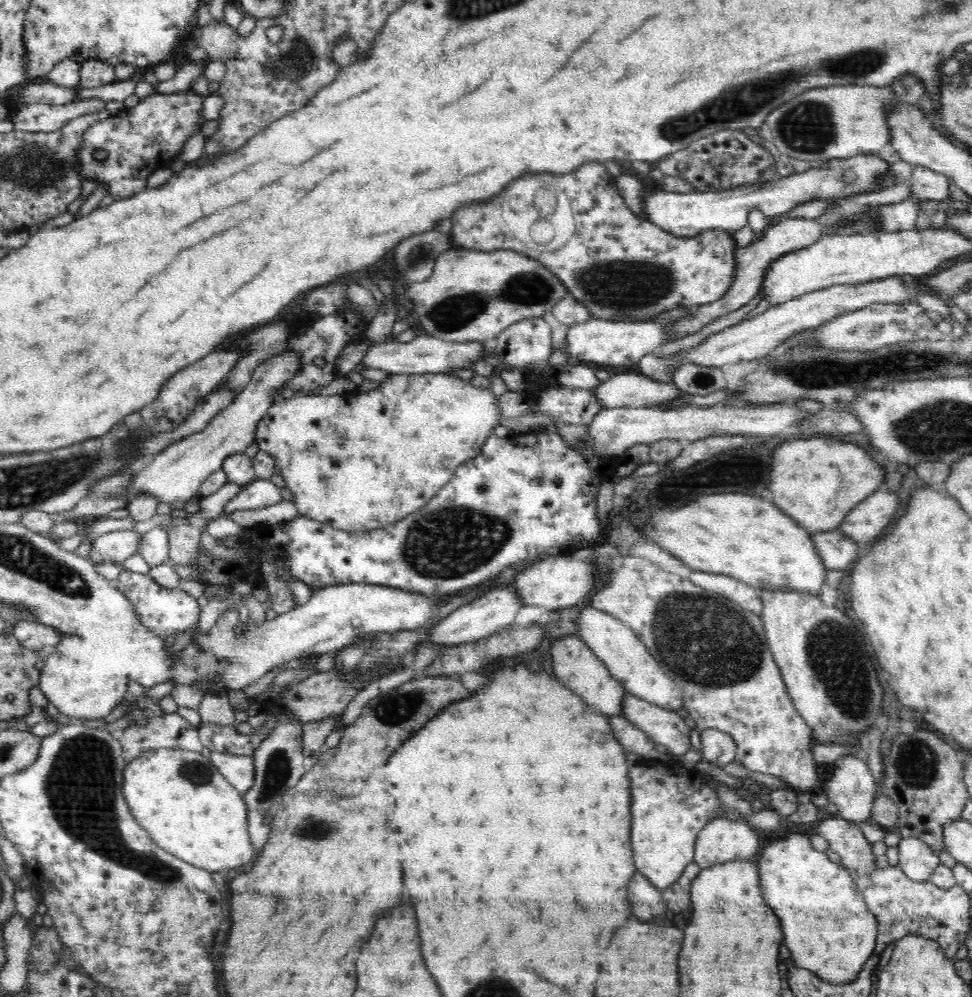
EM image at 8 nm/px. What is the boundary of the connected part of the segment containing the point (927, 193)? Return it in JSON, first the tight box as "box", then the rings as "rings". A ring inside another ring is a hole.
{"box":[907,165,949,201],"rings":[[[914,165],[912,176],[907,184],[912,190],[912,196],[919,200],[946,201],[949,199],[949,179],[932,169]]]}

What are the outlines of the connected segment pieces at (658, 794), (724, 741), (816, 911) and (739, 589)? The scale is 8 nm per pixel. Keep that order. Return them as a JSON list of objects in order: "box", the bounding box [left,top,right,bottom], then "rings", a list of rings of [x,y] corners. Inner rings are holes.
[{"box":[628,761,726,890],"rings":[[[632,761],[628,774],[632,782],[634,862],[640,874],[643,874],[658,889],[664,890],[684,872],[685,865],[693,862],[693,841],[696,840],[696,834],[712,819],[720,818],[716,813],[726,811],[720,805],[713,784],[710,784],[697,770],[688,769],[678,762],[648,768],[642,761]]]},{"box":[700,729,736,767],"rings":[[[718,729],[700,731],[702,741],[702,755],[710,763],[723,767],[724,764],[735,760],[736,744],[728,734]]]},{"box":[757,833,877,981],"rings":[[[802,833],[766,844],[757,858],[757,868],[764,900],[780,918],[784,942],[794,964],[816,972],[824,981],[852,981],[856,968],[872,956],[877,922],[872,920],[864,897],[856,892],[856,882],[852,882],[848,869],[830,861]]]},{"box":[689,571,762,615],"rings":[[[692,571],[689,574],[689,580],[695,586],[724,596],[728,600],[732,600],[736,605],[744,607],[754,614],[759,615],[760,613],[762,603],[759,591],[742,580],[702,571]]]}]

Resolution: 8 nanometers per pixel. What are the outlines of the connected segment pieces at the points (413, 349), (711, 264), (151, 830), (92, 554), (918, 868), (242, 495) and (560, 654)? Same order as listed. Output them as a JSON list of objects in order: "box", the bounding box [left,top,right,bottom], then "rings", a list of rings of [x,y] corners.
[{"box":[361,335,484,373],"rings":[[[421,335],[406,343],[394,340],[372,345],[361,363],[363,368],[374,368],[374,370],[384,370],[384,372],[447,373],[450,370],[458,370],[458,368],[467,369],[472,362],[480,360],[482,356],[484,356],[484,348],[480,341],[442,342],[434,336]]]},{"box":[448,161,735,323],"rings":[[[584,161],[568,173],[526,172],[500,193],[456,208],[448,239],[455,248],[473,251],[516,251],[552,271],[568,295],[586,305],[594,320],[610,323],[652,323],[676,308],[696,307],[722,298],[735,270],[734,237],[722,228],[708,228],[693,236],[676,236],[635,215],[616,188],[604,163]]]},{"box":[121,748,252,873],"rings":[[[178,748],[146,749],[138,753],[121,772],[121,794],[137,826],[142,827],[161,849],[176,858],[211,873],[243,867],[252,860],[248,809],[242,794],[202,753]]]},{"box":[88,529,142,566],"rings":[[[132,529],[102,534],[90,542],[88,560],[95,566],[106,562],[120,566],[130,556],[139,552],[139,543],[142,538],[142,535]]]},{"box":[897,836,940,881],"rings":[[[914,836],[902,837],[897,844],[899,867],[908,877],[916,881],[930,881],[934,869],[940,864],[938,855]]]},{"box":[223,478,283,515],"rings":[[[257,478],[254,482],[243,486],[242,490],[223,508],[223,513],[227,515],[237,510],[264,508],[278,504],[283,499],[280,489],[270,479]]]},{"box":[550,635,625,717],"rings":[[[576,635],[562,636],[558,640],[554,640],[550,652],[554,652],[554,662],[556,662],[556,676],[560,678],[560,682],[564,682],[564,688],[572,688],[572,692],[576,692],[578,696],[582,696],[584,700],[588,700],[588,704],[592,705],[600,713],[604,713],[606,717],[621,716],[621,694],[625,688],[610,674],[606,666],[595,656],[587,644],[584,644],[582,638]]]}]

